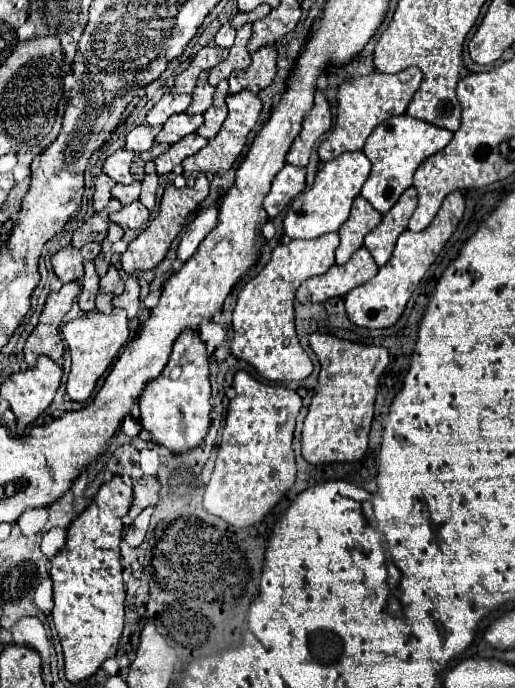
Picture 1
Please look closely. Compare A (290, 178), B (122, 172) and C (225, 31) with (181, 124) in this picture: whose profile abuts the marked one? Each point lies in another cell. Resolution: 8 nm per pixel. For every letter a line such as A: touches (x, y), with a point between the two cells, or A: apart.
A: apart
B: apart
C: apart

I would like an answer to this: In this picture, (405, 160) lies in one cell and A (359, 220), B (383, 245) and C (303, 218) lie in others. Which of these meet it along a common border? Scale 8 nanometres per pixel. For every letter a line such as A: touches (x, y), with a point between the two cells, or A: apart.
A: touches (370, 204)
B: touches (398, 198)
C: touches (369, 171)

